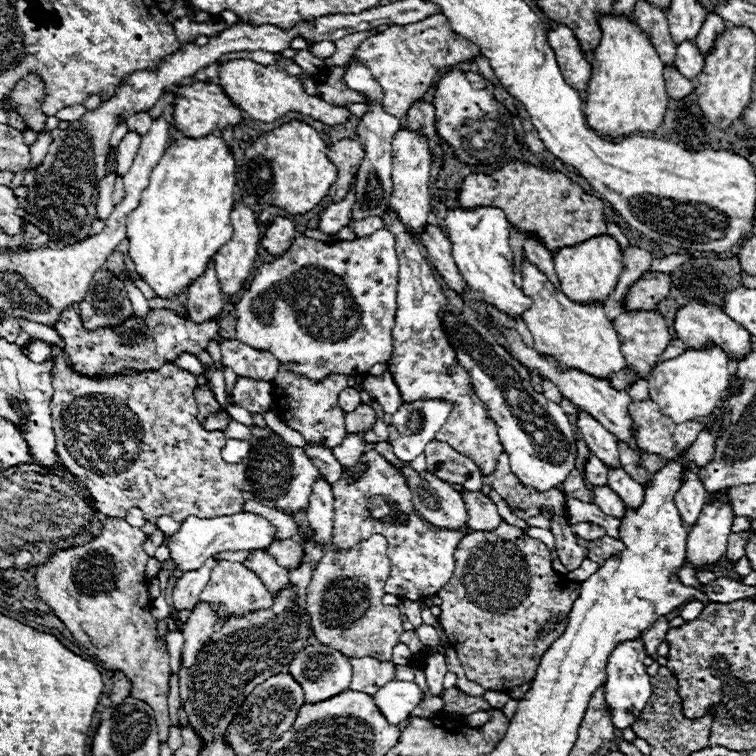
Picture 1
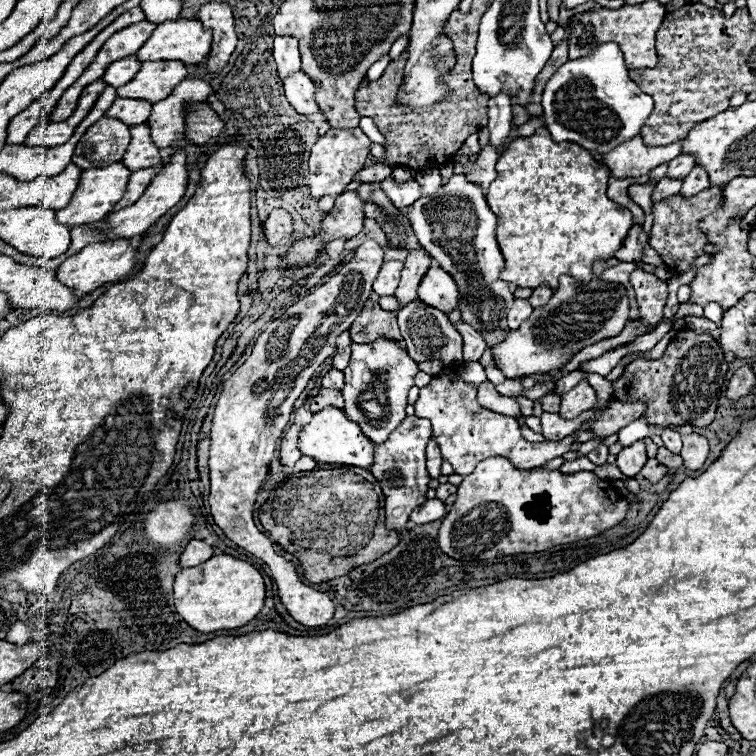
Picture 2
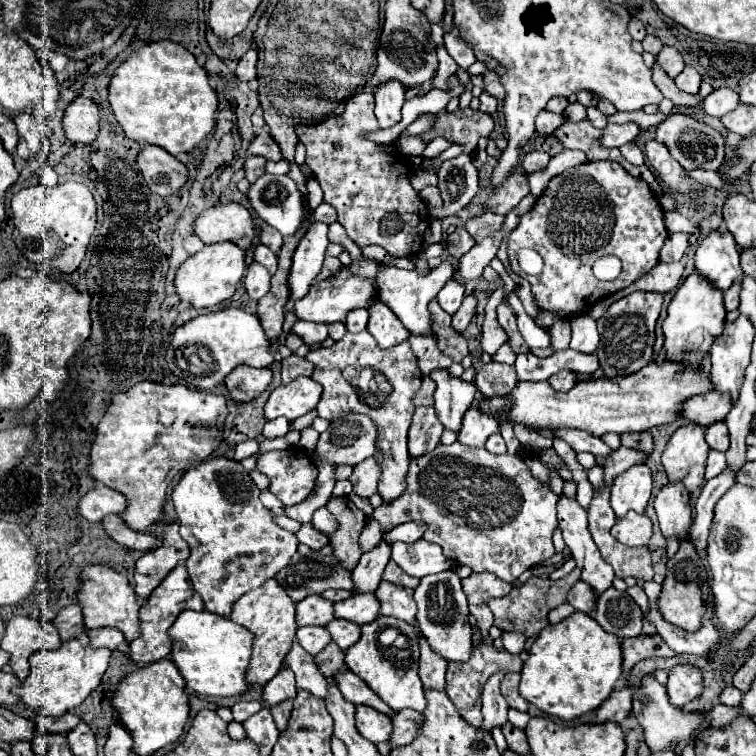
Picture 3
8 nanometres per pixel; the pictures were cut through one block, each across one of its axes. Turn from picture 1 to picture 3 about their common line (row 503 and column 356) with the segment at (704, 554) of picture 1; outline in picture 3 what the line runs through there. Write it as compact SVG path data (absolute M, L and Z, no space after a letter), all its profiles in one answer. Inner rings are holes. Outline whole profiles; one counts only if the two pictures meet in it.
M356 706L356 728L372 744L390 742L392 738L390 716L384 716L382 712L368 706Z

